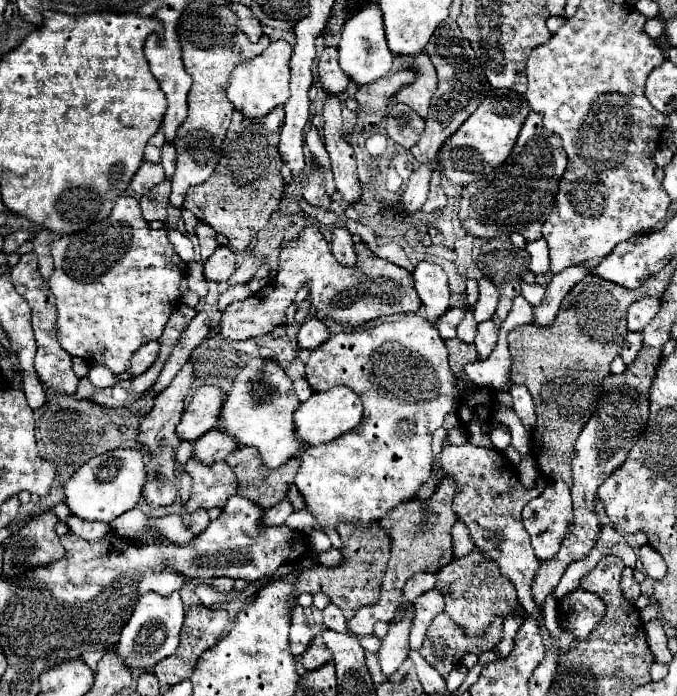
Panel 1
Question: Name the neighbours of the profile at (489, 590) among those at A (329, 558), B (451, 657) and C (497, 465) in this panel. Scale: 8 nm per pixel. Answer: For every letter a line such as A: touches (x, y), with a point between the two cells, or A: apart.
A: apart
B: touches (464, 629)
C: touches (503, 575)

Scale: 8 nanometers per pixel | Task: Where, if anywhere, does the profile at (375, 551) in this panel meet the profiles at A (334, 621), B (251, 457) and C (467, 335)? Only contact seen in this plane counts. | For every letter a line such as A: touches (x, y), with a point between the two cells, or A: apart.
A: touches (339, 609)
B: apart
C: apart

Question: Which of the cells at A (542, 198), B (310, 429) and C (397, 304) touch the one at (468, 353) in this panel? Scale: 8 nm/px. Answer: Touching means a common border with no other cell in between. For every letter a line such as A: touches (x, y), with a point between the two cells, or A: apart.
A: apart
B: apart
C: apart

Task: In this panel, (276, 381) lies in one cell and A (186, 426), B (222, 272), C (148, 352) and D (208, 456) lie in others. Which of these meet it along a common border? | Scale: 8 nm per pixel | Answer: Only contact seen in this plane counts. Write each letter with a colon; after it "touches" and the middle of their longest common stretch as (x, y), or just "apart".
A: touches (221, 410)
B: apart
C: apart
D: touches (230, 435)

